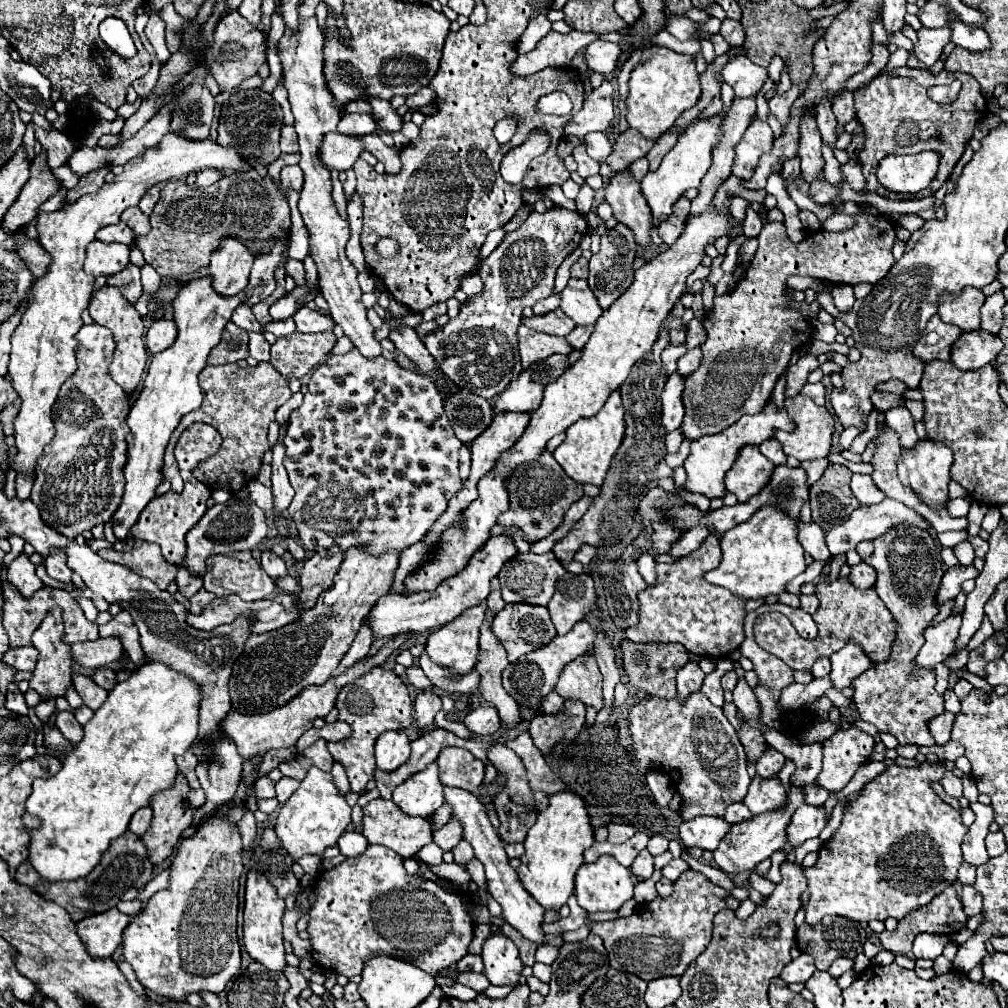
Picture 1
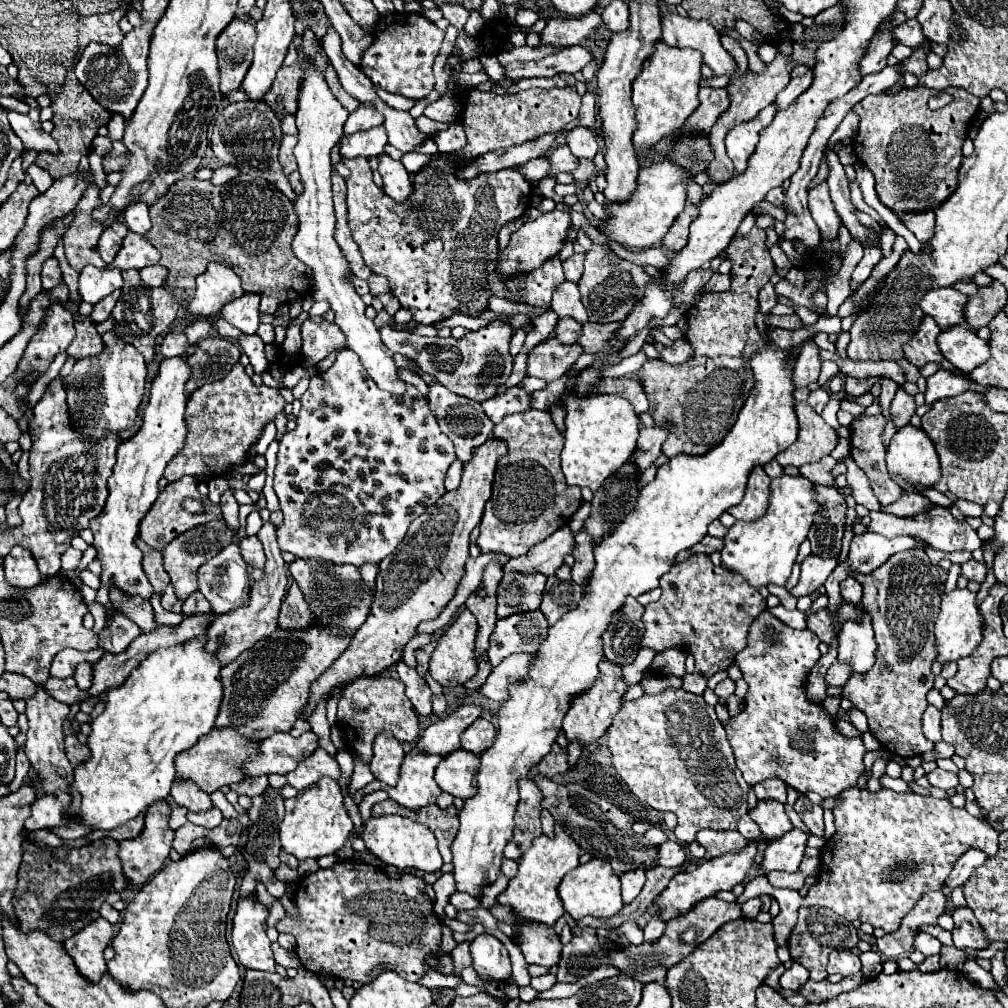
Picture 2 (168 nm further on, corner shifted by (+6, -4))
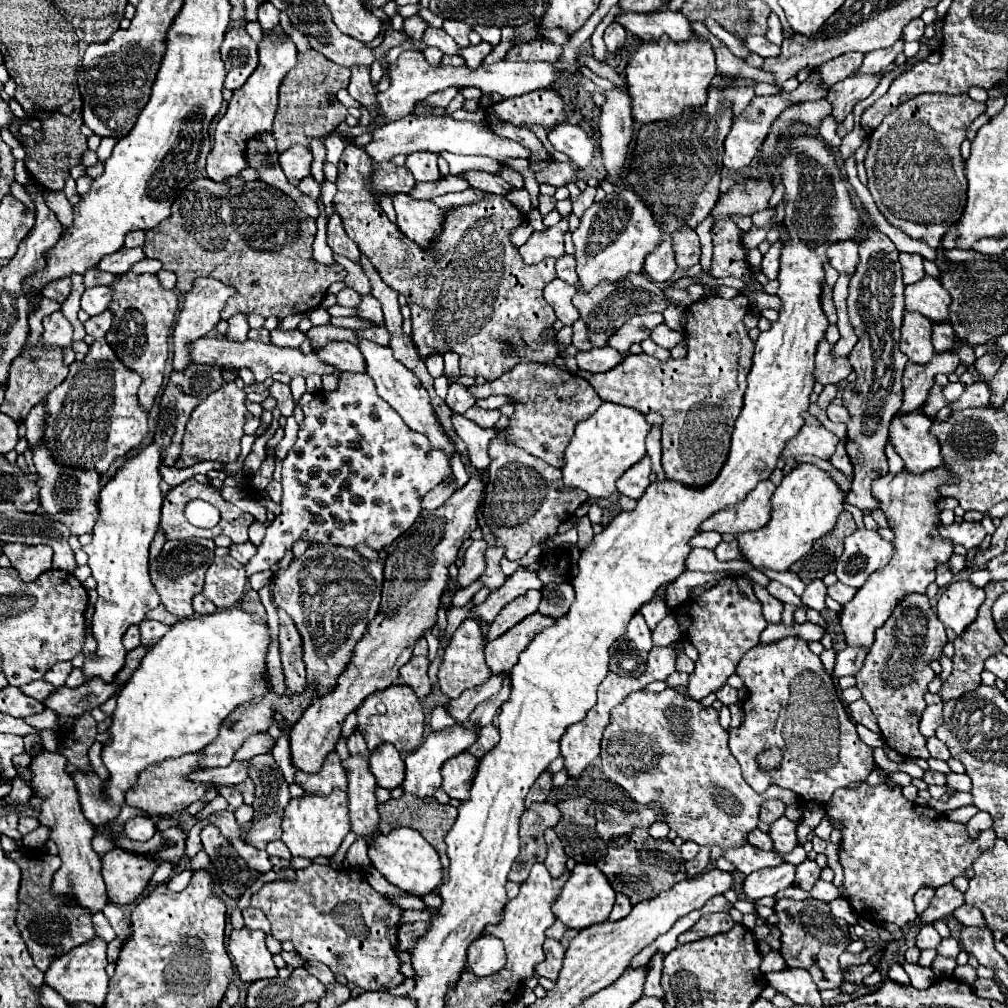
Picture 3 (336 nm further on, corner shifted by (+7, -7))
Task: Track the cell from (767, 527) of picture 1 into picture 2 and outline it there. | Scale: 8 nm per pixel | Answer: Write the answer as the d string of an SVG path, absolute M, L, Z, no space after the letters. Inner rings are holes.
M787 476L775 478L771 482L771 498L767 512L763 518L753 522L735 522L727 536L723 538L725 546L721 552L721 564L729 568L733 574L745 578L753 588L777 584L785 586L791 576L791 568L797 560L797 552L801 542L805 540L809 526L813 524L813 514L819 510L819 504L813 496L813 482L803 476Z

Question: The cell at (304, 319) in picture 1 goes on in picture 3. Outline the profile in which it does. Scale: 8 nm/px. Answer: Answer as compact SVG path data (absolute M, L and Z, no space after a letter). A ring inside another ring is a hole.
M330 343L324 347L324 351L314 351L324 359L326 363L336 365L340 371L350 371L350 373L364 373L366 371L366 361L364 355L360 353L358 347L352 347L352 343Z

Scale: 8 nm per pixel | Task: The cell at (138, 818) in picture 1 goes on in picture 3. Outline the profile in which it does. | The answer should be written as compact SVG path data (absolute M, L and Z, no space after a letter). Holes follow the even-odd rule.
M134 817L134 819L126 821L124 827L126 827L126 833L136 841L148 841L156 833L154 821L152 819L144 819L144 817Z

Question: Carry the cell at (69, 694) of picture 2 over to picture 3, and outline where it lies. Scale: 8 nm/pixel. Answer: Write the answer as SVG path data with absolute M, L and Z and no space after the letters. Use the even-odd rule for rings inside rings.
M44 679L36 681L36 683L30 683L30 685L24 685L22 691L28 695L28 697L34 697L38 701L44 701L48 699L48 695L54 691L54 687L50 683L44 683Z

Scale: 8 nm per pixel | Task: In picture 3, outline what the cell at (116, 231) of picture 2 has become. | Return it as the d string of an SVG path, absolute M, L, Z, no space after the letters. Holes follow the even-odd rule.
M122 247L120 251L104 257L100 263L98 263L98 269L100 271L108 271L108 273L114 273L114 275L124 275L132 269L134 263L142 261L146 255L144 255L144 249L142 247L134 247L134 249L126 249Z

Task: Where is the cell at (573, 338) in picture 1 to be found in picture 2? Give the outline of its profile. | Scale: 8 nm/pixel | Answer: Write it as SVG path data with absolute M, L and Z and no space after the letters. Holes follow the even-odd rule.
M587 322L583 324L583 330L577 338L577 346L583 348L585 354L595 354L599 350L605 350L605 340L609 340L609 336L613 336L613 328L617 328L617 322L613 324L595 324L595 322Z

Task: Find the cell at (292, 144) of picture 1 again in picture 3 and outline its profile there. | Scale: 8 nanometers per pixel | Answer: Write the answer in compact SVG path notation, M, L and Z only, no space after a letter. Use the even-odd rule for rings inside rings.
M300 145L290 147L280 155L280 167L292 185L298 185L304 177L310 175L310 163L312 163L310 149Z

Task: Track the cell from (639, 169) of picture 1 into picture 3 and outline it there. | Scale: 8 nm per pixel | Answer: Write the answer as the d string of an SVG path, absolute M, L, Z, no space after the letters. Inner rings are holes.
M696 35L696 39L688 39L682 43L674 43L666 37L658 41L644 41L630 57L624 73L628 95L632 99L632 117L638 123L652 123L676 117L688 105L704 105L710 81L718 71L712 45Z

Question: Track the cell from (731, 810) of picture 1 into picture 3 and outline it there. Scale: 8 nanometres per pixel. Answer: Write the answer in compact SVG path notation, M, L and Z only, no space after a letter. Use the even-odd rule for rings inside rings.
M760 829L752 831L752 835L748 835L748 843L754 845L754 847L758 847L758 849L762 849L762 851L772 851L774 849L772 839L766 833L762 833Z

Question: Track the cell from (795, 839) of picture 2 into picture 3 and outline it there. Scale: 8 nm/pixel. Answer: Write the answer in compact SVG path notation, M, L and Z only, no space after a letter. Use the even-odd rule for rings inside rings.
M782 863L772 871L754 871L742 883L742 891L750 901L758 901L768 895L776 895L778 891L794 885L794 865Z

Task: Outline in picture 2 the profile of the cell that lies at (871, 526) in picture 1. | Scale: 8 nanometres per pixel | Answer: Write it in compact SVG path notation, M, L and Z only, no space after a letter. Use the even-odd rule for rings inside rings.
M933 508L929 512L915 514L915 516L895 516L895 514L877 510L877 512L869 512L869 518L871 522L865 526L867 532L877 532L877 534L883 534L885 538L913 536L913 538L925 540L931 548L943 550L943 552L957 552L957 550L973 552L983 546L983 542L977 538L977 532L965 520L953 518L953 514L947 508Z

